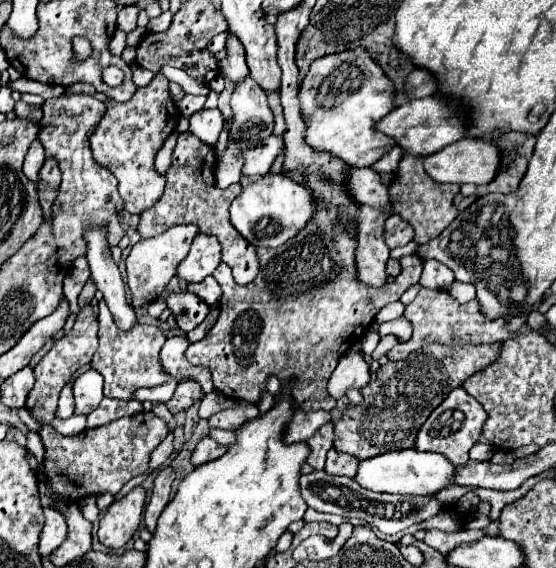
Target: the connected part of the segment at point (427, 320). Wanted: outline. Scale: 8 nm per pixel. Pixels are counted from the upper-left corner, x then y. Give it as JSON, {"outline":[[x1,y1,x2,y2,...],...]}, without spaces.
{"outline":[[423,288,421,294,405,308,405,314,403,314,411,324,413,324,413,336,407,340,407,342,401,342,399,346,395,346,387,356,389,360,403,360,407,354,411,354,413,350,421,348,421,346,427,346,427,344,433,344,433,342,439,342,439,344,467,344,467,342,473,342,473,344,481,344,481,342,497,342,497,340,505,340,505,338,513,338,515,334,521,334,525,332,529,326,523,324,517,332,511,332,509,330,509,322,507,318,495,318,495,320,489,320,483,312,481,312,481,306,477,300,471,300,467,304,459,304,447,290,429,290,429,288]]}

